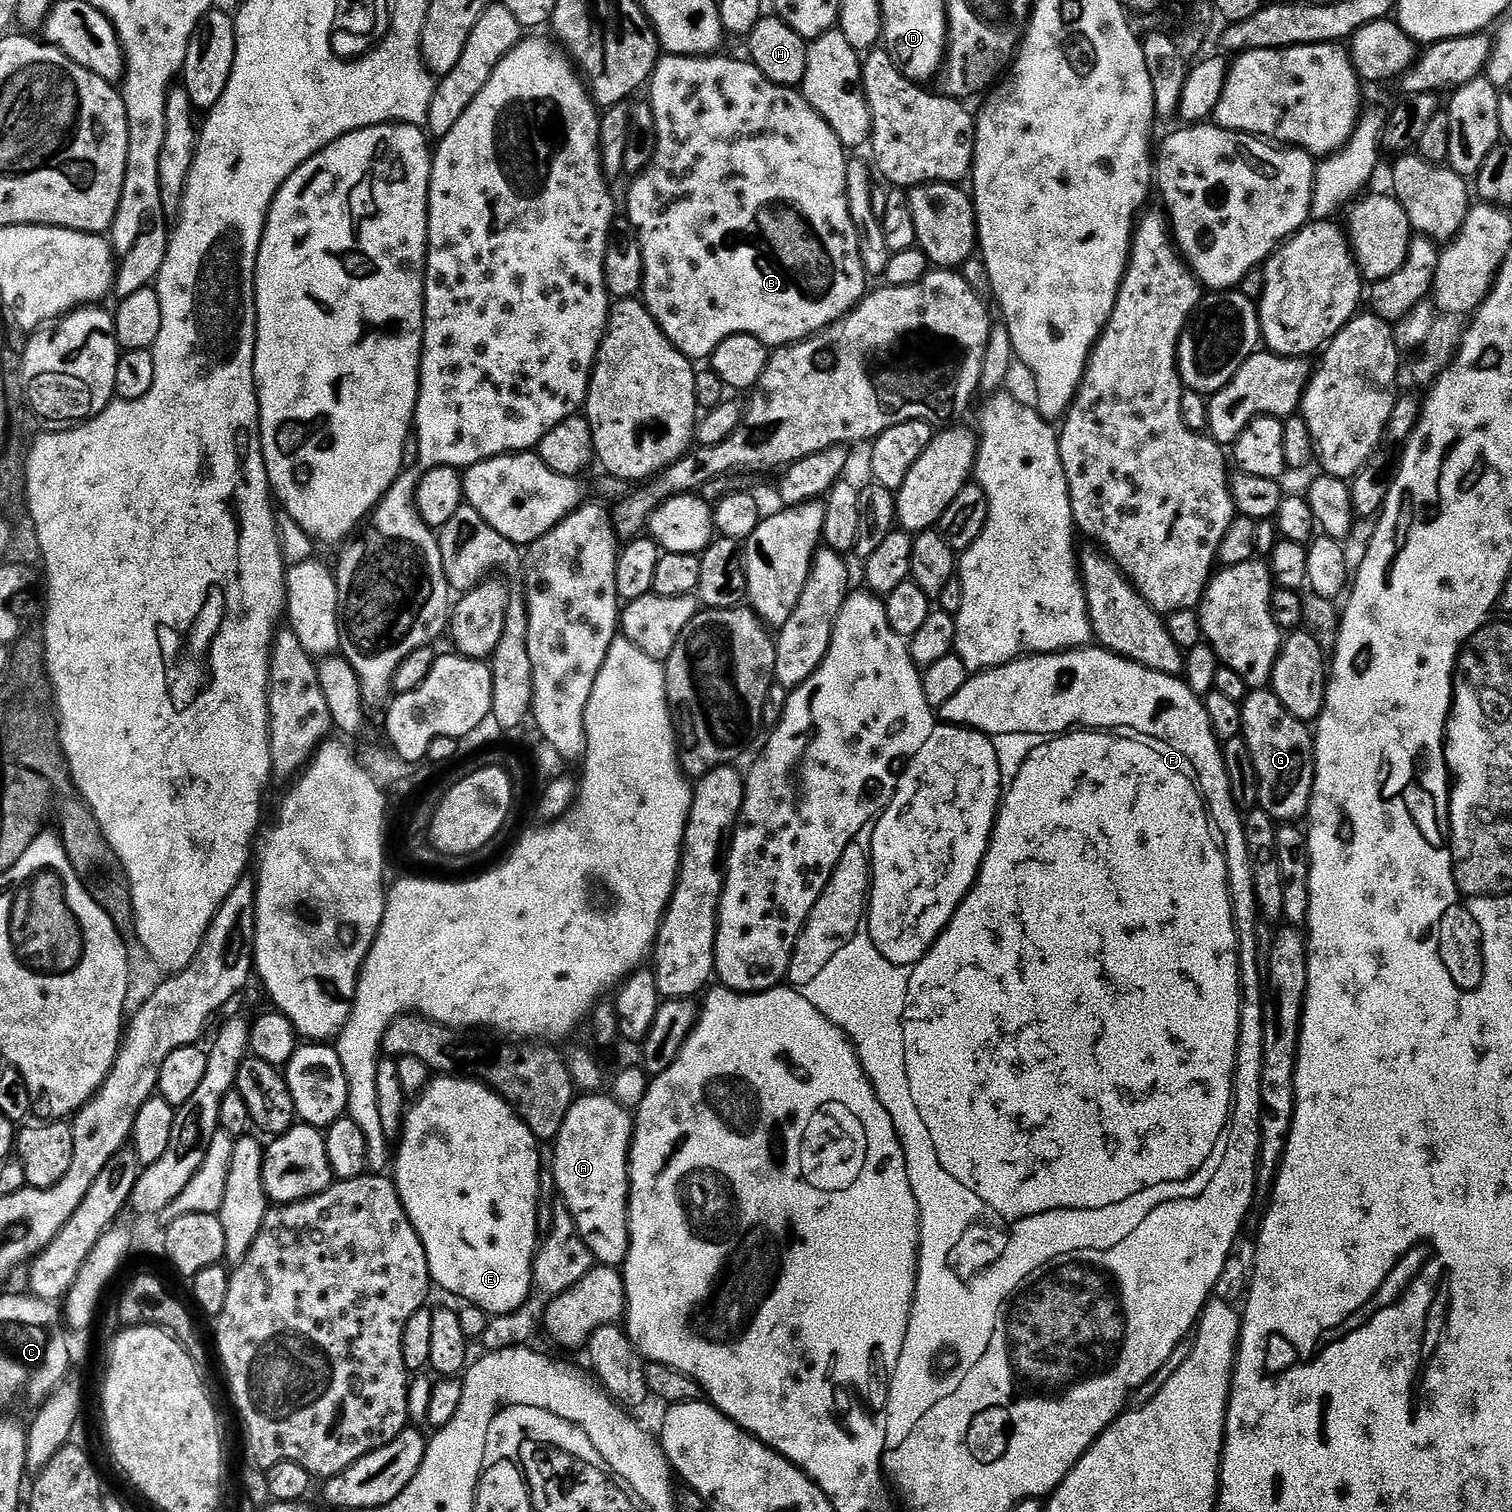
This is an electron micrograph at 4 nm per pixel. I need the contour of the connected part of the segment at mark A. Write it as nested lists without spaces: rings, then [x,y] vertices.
[[[584,1094],[573,1099],[566,1122],[554,1141],[554,1178],[561,1201],[568,1203],[567,1215],[576,1223],[580,1237],[590,1246],[593,1261],[600,1266],[620,1266],[628,1256],[628,1162],[632,1150],[634,1116],[611,1095]]]

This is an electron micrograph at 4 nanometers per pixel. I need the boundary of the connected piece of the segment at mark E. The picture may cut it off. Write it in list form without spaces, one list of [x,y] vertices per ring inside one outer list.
[[[437,1075],[425,1090],[423,1096],[415,1101],[416,1104],[407,1109],[402,1137],[399,1139],[400,1153],[395,1153],[394,1168],[396,1164],[396,1176],[394,1183],[402,1206],[426,1250],[428,1259],[428,1275],[433,1281],[436,1280],[448,1292],[453,1292],[456,1296],[464,1299],[465,1305],[473,1308],[480,1308],[488,1313],[489,1317],[509,1315],[518,1311],[534,1292],[534,1277],[532,1266],[536,1262],[538,1251],[538,1204],[539,1204],[539,1148],[536,1135],[522,1122],[522,1118],[511,1108],[487,1084],[480,1083],[479,1080],[470,1080],[460,1076]]]

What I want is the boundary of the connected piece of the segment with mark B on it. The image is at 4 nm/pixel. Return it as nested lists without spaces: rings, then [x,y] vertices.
[[[671,54],[661,55],[656,62],[656,68],[652,72],[650,81],[650,89],[652,88],[652,100],[650,99],[650,107],[654,114],[654,126],[656,127],[656,153],[654,158],[649,162],[648,169],[640,173],[631,181],[632,189],[628,192],[628,220],[633,224],[635,235],[640,237],[640,245],[642,246],[642,262],[644,263],[644,286],[642,289],[642,303],[648,312],[658,322],[658,326],[666,334],[666,338],[675,346],[684,356],[693,362],[699,360],[707,361],[711,357],[720,343],[731,336],[753,336],[758,338],[762,343],[769,346],[787,346],[790,344],[798,344],[801,340],[806,340],[816,333],[824,331],[830,324],[847,316],[866,295],[866,287],[864,288],[864,280],[866,281],[866,273],[864,263],[860,257],[858,250],[858,238],[854,222],[850,218],[850,210],[848,209],[848,162],[849,157],[846,155],[844,143],[838,138],[838,134],[834,134],[834,130],[830,130],[830,126],[823,120],[814,110],[814,106],[810,106],[810,102],[804,96],[803,91],[796,88],[783,88],[780,84],[770,82],[770,78],[766,78],[762,74],[762,70],[758,70],[756,65],[744,60],[731,60],[725,54],[713,54],[711,56],[673,56]]]

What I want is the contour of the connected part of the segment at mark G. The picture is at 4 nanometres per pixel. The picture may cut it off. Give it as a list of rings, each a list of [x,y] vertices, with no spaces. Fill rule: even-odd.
[[[1252,690],[1240,705],[1242,740],[1248,743],[1252,768],[1260,783],[1259,807],[1277,822],[1296,822],[1308,811],[1316,777],[1314,732],[1276,697],[1271,690]]]

